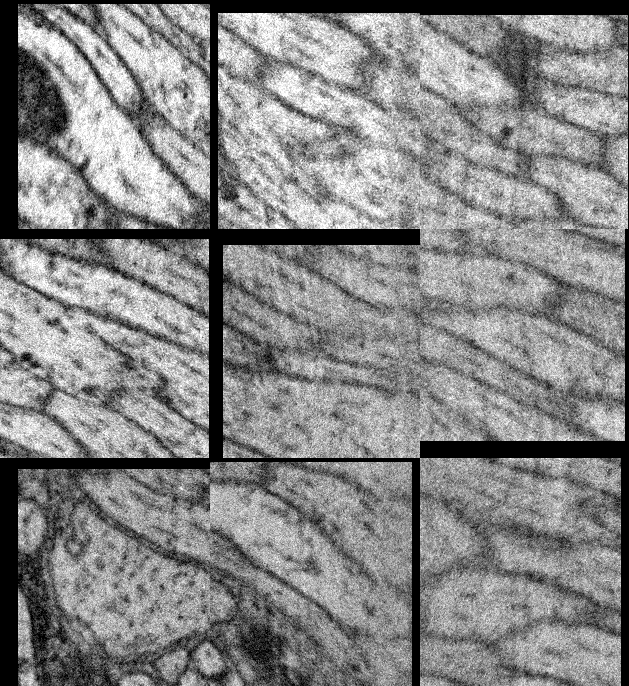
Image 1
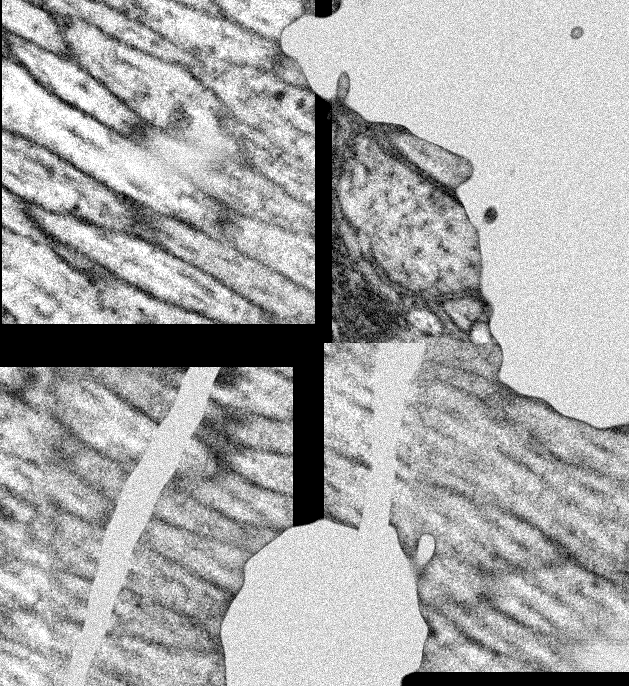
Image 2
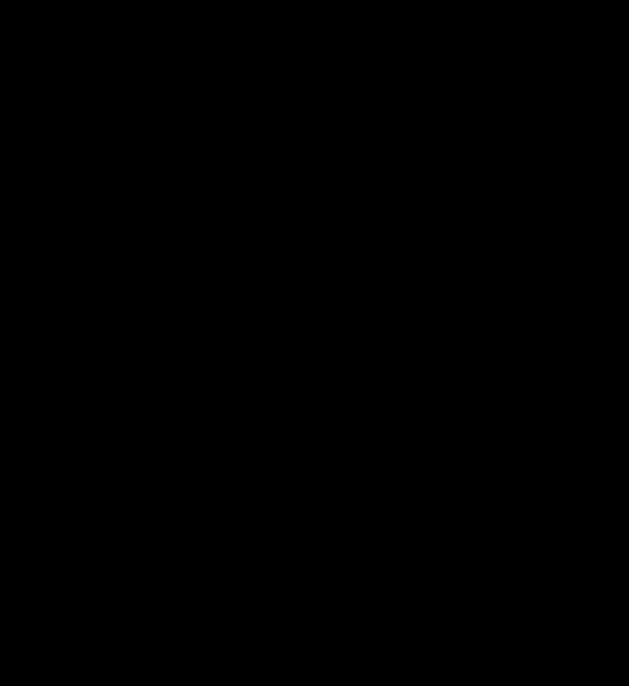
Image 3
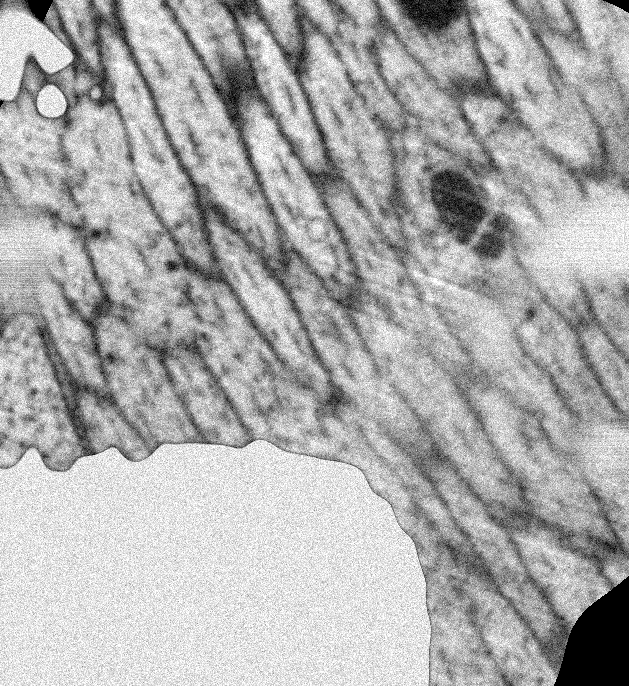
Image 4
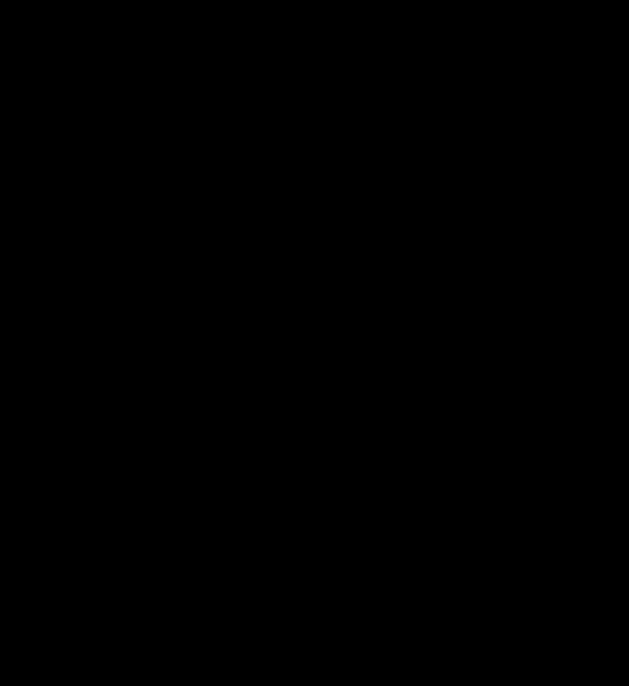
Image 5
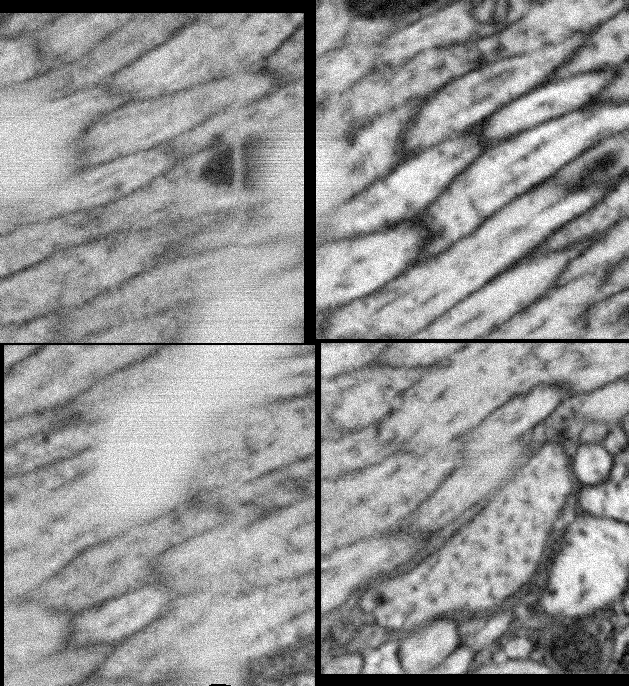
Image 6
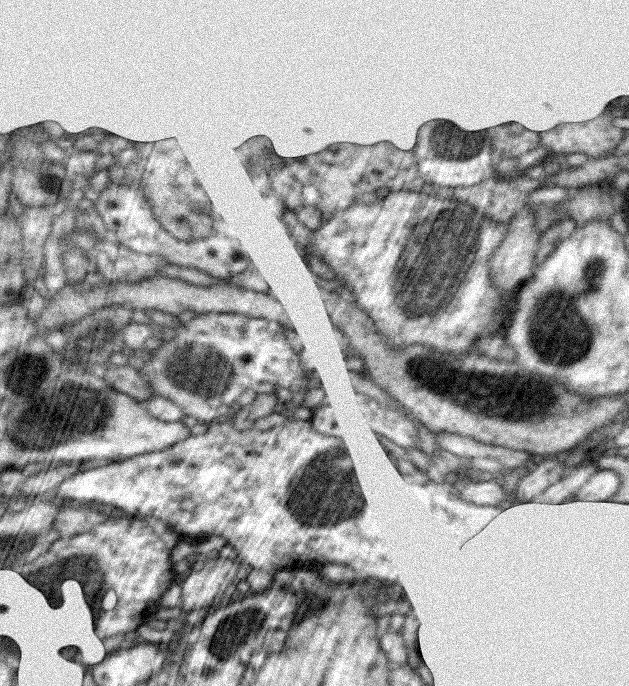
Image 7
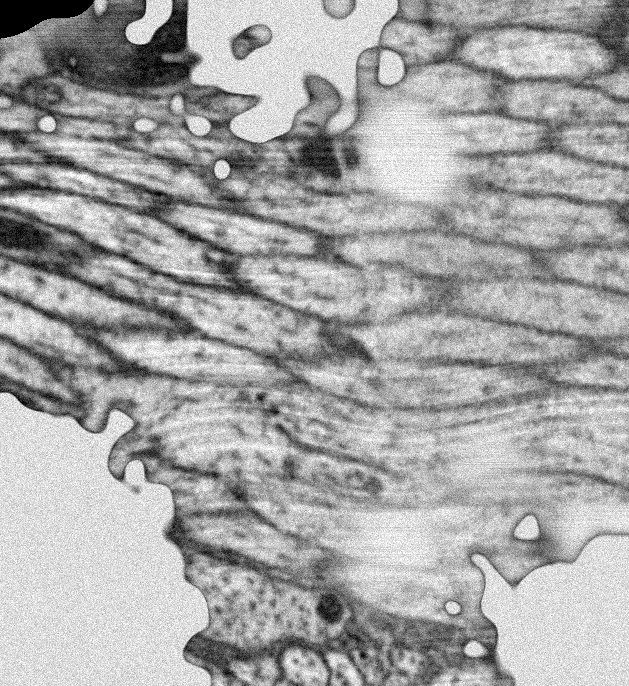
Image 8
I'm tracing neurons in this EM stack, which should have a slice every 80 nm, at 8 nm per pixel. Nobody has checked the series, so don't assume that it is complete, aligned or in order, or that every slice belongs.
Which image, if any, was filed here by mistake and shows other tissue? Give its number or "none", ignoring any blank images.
7

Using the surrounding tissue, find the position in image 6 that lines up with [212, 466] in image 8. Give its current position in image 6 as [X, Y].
[452, 433]

